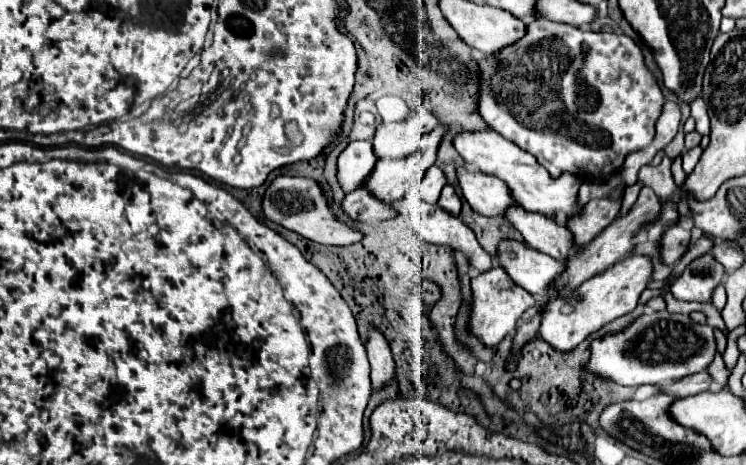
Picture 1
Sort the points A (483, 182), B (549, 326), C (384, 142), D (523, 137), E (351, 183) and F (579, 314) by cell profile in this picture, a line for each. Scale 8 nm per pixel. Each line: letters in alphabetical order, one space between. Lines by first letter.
A
B F
C
D
E

